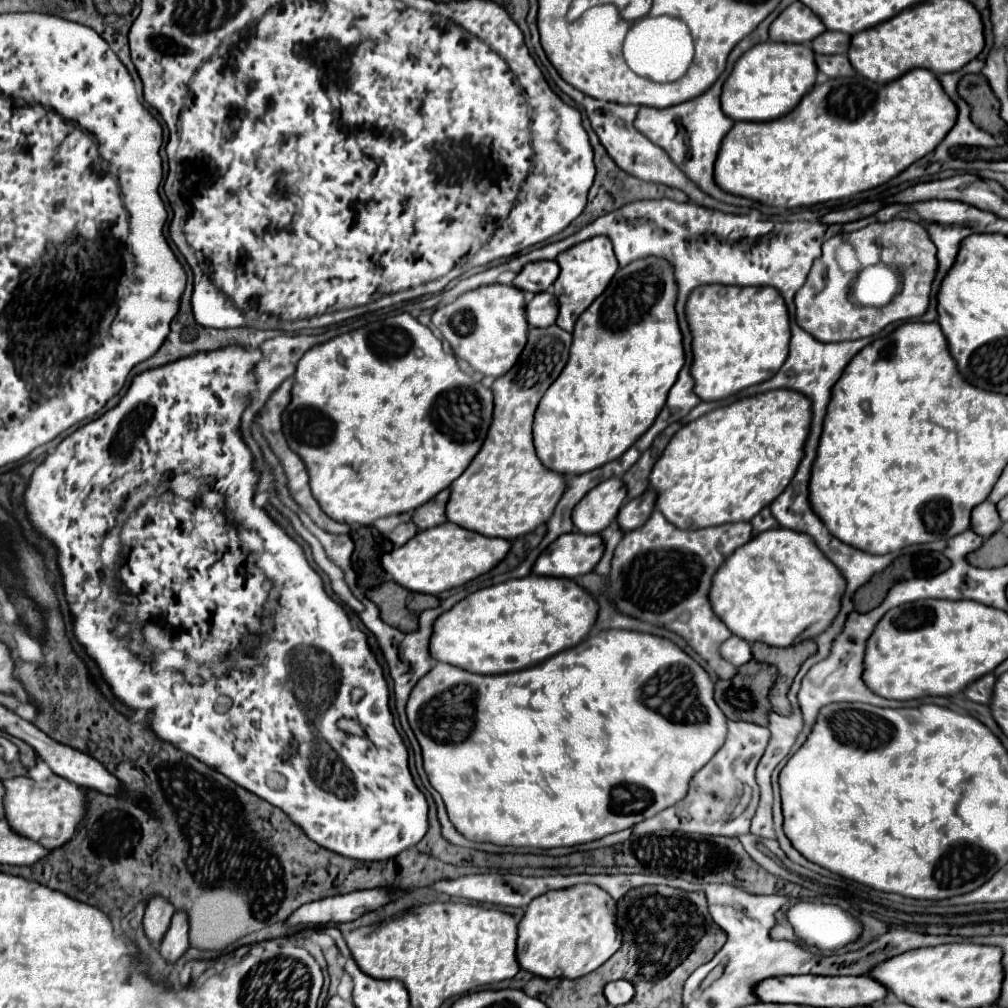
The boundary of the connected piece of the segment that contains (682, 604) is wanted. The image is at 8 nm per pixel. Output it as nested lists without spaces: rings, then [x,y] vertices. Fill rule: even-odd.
[[[654,511],[652,517],[646,521],[646,525],[634,529],[634,531],[628,531],[622,537],[620,545],[616,547],[616,553],[612,559],[612,571],[610,571],[612,597],[622,613],[632,615],[642,621],[648,621],[648,623],[654,623],[654,625],[660,625],[660,627],[666,627],[668,631],[682,635],[688,641],[688,645],[712,667],[712,671],[716,673],[718,679],[730,679],[738,673],[738,669],[720,657],[720,645],[728,637],[732,637],[732,633],[712,611],[708,591],[710,591],[712,577],[718,571],[718,567],[738,547],[742,547],[750,539],[752,539],[750,523],[728,523],[728,525],[720,525],[720,527],[706,527],[700,531],[686,533],[686,531],[676,529],[672,523],[668,523],[660,511]]]

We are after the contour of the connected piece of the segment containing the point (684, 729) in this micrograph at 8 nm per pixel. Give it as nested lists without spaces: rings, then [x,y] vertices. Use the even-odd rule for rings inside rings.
[[[626,629],[598,631],[582,643],[578,643],[576,647],[566,649],[534,667],[504,675],[476,675],[448,663],[436,663],[434,669],[428,675],[424,675],[412,689],[406,705],[406,715],[410,727],[414,729],[422,745],[424,771],[432,787],[442,795],[448,809],[448,817],[454,823],[454,827],[472,841],[538,849],[572,847],[578,843],[602,839],[604,835],[624,831],[644,819],[650,819],[662,809],[684,799],[690,779],[718,753],[728,733],[724,713],[720,713],[720,707],[714,701],[714,683],[710,675],[670,639]],[[466,717],[474,719],[474,727],[462,727],[462,719]]]

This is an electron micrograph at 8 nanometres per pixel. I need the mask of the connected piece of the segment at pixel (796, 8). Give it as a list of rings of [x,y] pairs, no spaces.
[[[794,1],[770,25],[770,39],[782,43],[806,43],[824,31],[824,23],[804,3]]]

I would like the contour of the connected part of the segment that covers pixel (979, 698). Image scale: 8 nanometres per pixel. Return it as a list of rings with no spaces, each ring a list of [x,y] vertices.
[[[988,673],[988,675],[980,677],[980,679],[974,683],[974,689],[976,689],[980,695],[968,695],[968,689],[964,691],[964,695],[966,695],[970,701],[974,701],[974,703],[986,703],[986,705],[988,705],[988,703],[990,703],[990,699],[992,699],[994,683],[996,683],[994,673]]]

